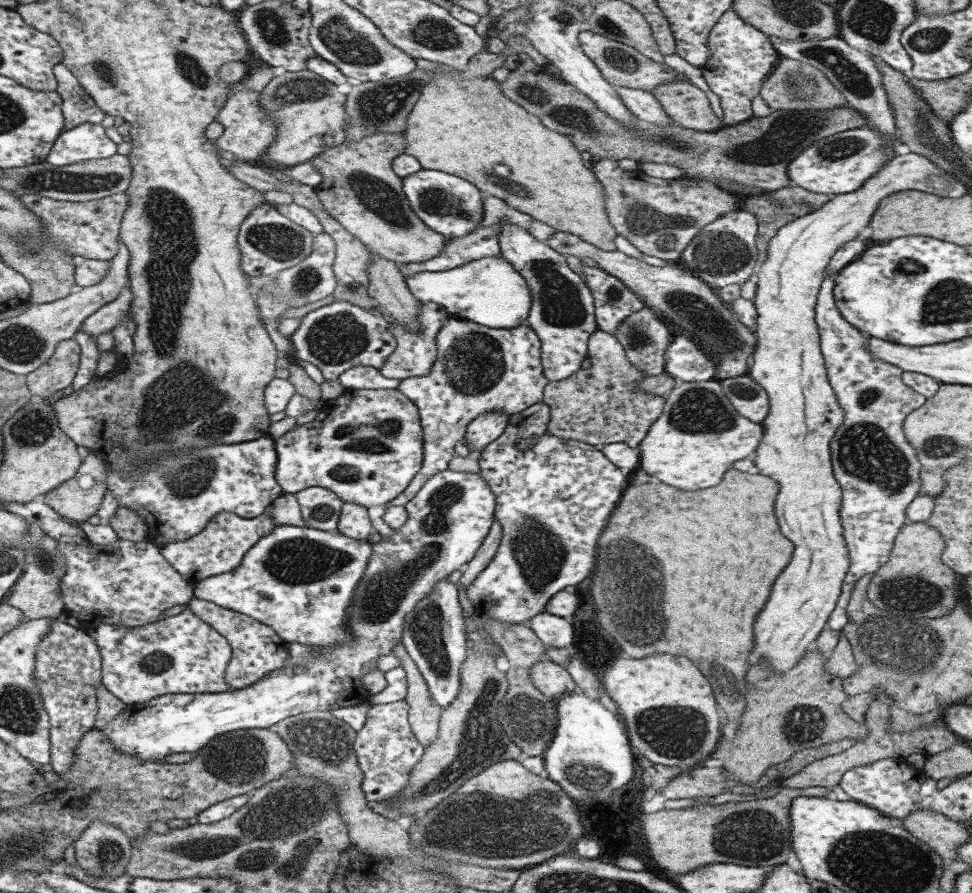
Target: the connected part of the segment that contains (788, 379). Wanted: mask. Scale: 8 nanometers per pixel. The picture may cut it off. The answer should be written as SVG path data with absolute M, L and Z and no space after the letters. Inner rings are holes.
M918 153L895 155L853 193L828 197L826 204L788 222L768 241L767 257L759 269L757 290L752 300L757 310L757 326L754 334L758 344L754 349L754 364L748 375L762 386L769 399L768 414L761 422L764 436L761 438L760 446L757 446L756 466L760 474L774 478L779 484L776 516L782 534L794 542L794 554L792 554L794 558L786 566L786 570L776 578L772 586L772 594L762 614L758 614L758 622L754 624L754 636L756 636L754 650L749 656L750 666L761 660L769 664L775 672L786 672L794 668L813 647L820 632L826 629L850 566L839 515L842 491L833 474L829 447L832 437L844 422L845 412L840 407L827 377L825 362L821 356L820 335L815 321L815 306L821 282L825 279L825 268L842 245L856 238L869 225L883 198L902 190L932 192L930 186L926 184L928 174L946 176L946 171L942 171L930 162L928 157Z

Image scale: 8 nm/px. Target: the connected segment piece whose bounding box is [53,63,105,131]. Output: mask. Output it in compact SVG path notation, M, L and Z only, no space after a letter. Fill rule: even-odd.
M62 63L53 68L57 80L56 92L62 99L64 131L85 123L98 124L104 120L105 112L98 108L94 99L80 86L78 79Z

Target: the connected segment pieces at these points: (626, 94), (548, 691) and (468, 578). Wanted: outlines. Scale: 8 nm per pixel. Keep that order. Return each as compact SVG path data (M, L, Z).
M616 87L617 93L621 96L623 103L630 109L630 112L643 124L654 124L658 127L668 127L676 123L666 114L663 106L653 93L645 90L636 90L630 87Z
M550 660L540 661L532 665L529 670L534 686L549 699L558 700L575 689L572 675L563 666Z
M495 520L490 527L489 533L483 540L483 543L478 548L477 553L474 558L467 562L462 570L462 576L460 579L460 584L463 584L464 588L467 589L470 583L475 580L475 578L482 572L494 558L498 547L500 546L500 541L502 540L502 527L500 523Z

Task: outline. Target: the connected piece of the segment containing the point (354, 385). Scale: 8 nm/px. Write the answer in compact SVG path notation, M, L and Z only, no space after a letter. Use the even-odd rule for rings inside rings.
M354 366L354 368L350 368L346 373L340 375L339 381L346 390L386 390L397 389L400 386L400 380L386 378L378 369L370 366Z

